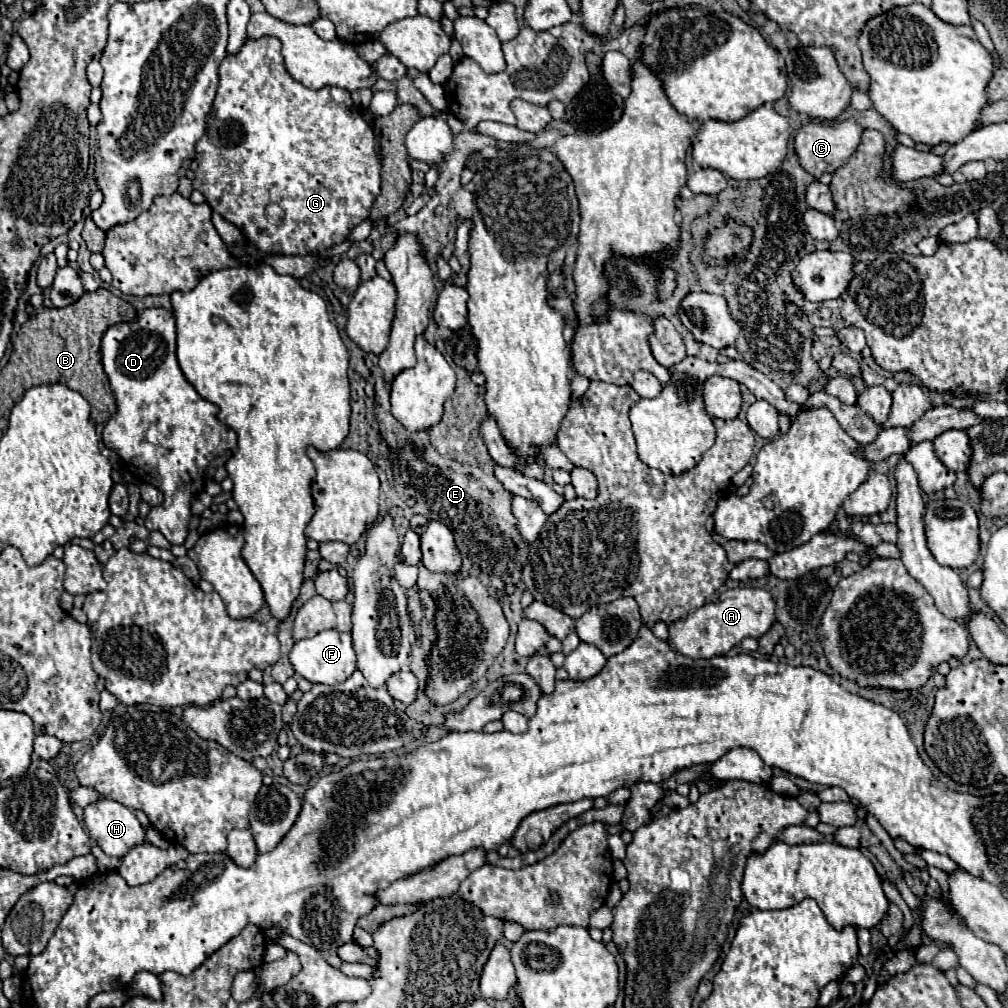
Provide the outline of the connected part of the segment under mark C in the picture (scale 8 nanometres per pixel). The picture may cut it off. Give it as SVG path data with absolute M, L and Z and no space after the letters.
M848 118L844 122L810 122L802 126L794 138L794 148L800 166L814 178L820 178L824 172L834 174L856 152L856 146L860 146L862 132L864 128L854 118Z

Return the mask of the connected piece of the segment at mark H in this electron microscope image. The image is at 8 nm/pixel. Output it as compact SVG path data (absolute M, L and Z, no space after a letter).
M114 800L88 804L84 808L84 822L90 836L108 856L122 858L130 848L146 842L146 832L134 812Z

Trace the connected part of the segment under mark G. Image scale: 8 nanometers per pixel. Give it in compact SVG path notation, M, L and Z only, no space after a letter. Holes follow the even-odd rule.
M248 38L236 54L226 54L226 58L220 62L220 86L216 90L212 110L208 112L208 118L206 118L204 138L200 138L200 142L196 144L196 160L198 160L198 170L194 178L194 188L206 196L206 202L212 206L214 212L218 212L224 220L240 228L248 240L252 240L262 252L268 252L268 254L302 254L304 256L310 252L322 252L334 244L344 242L350 228L358 226L368 218L370 206L380 192L380 158L376 150L376 136L374 136L374 130L368 126L368 122L362 118L356 104L352 102L350 92L340 90L338 86L324 86L320 90L312 90L296 82L288 74L288 70L284 70L284 58L280 54L278 38L256 38L256 40ZM272 202L280 204L284 210L284 218L276 226L266 220L266 206Z

